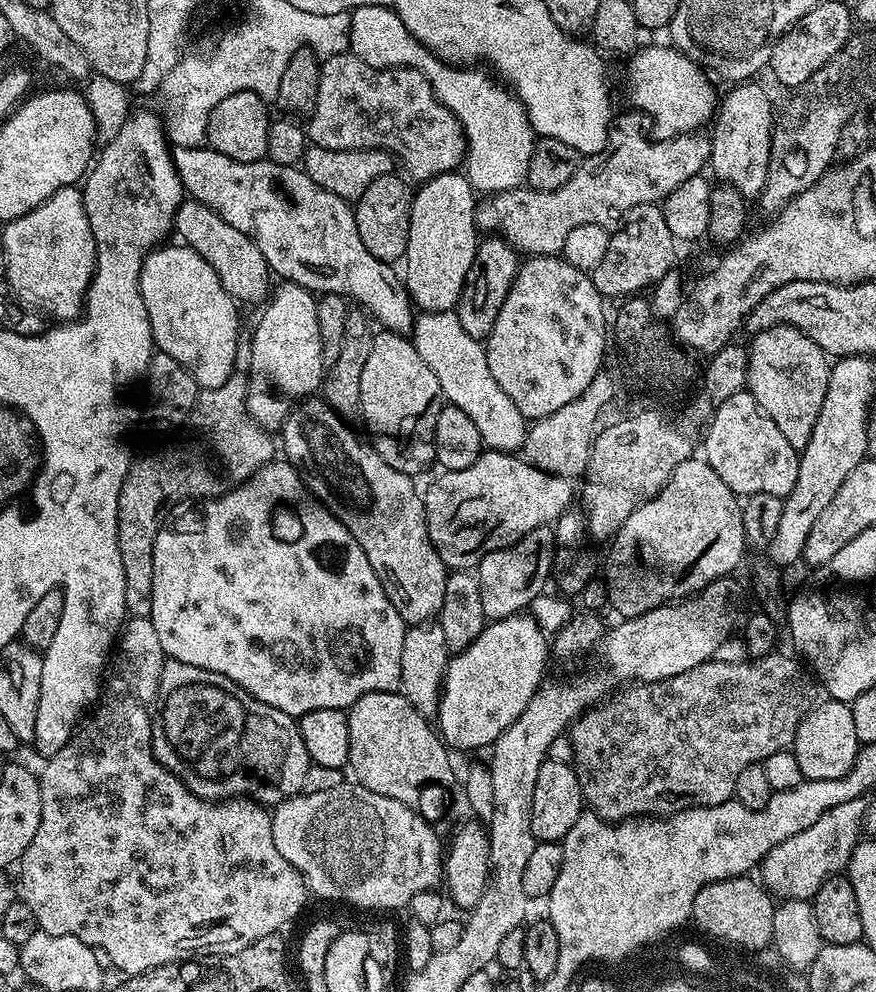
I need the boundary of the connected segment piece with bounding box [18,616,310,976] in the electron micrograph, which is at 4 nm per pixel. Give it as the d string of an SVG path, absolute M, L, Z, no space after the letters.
M128 616L125 619L120 635L114 645L114 651L110 656L110 663L106 668L106 675L102 680L102 691L98 703L91 709L90 714L85 715L80 721L75 732L72 733L70 742L66 742L66 746L62 746L62 750L58 750L58 754L47 757L43 761L44 769L39 769L40 789L42 790L42 822L38 822L38 834L34 834L34 842L30 842L30 846L26 846L26 850L22 854L22 858L18 861L18 869L20 868L20 884L18 880L18 896L19 899L26 902L26 906L30 906L30 910L34 910L34 918L39 931L49 932L55 936L73 936L82 942L86 942L90 947L99 950L106 957L107 963L117 968L118 971L124 972L128 976L140 976L143 972L149 972L151 968L161 968L164 964L174 964L183 962L193 958L211 958L214 956L225 956L226 954L238 954L238 950L246 950L246 946L250 946L254 942L258 942L258 938L266 938L267 936L277 935L281 931L283 924L288 924L300 911L304 908L304 903L310 900L308 887L304 884L302 874L294 866L290 866L290 862L286 862L286 858L282 858L282 854L278 854L278 846L274 846L274 834L272 833L272 817L269 809L261 804L257 804L255 800L247 798L229 798L226 800L204 800L200 796L195 796L188 787L181 782L172 772L167 772L164 767L154 758L152 753L152 716L144 709L144 704L151 705L156 699L156 691L160 685L160 675L164 669L165 654L162 650L162 642L158 642L158 630L154 630L154 622L146 616Z

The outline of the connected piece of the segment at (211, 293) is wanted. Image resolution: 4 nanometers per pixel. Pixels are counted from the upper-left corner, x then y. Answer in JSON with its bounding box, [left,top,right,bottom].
[140,243,242,389]

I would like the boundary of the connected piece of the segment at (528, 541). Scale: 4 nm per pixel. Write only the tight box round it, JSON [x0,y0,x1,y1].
[478,527,558,620]

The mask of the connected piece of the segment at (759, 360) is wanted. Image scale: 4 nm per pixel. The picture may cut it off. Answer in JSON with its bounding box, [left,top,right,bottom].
[746,324,832,450]

